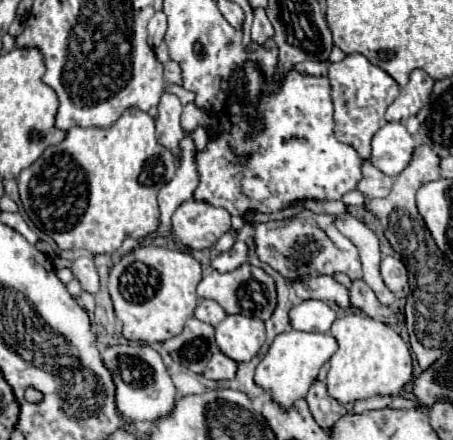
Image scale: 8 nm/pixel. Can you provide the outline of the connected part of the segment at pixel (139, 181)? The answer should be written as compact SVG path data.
M130 108L112 128L70 128L66 140L46 152L18 178L28 218L62 250L116 252L126 236L142 238L158 226L158 190L176 172L176 158L156 142L154 118Z

